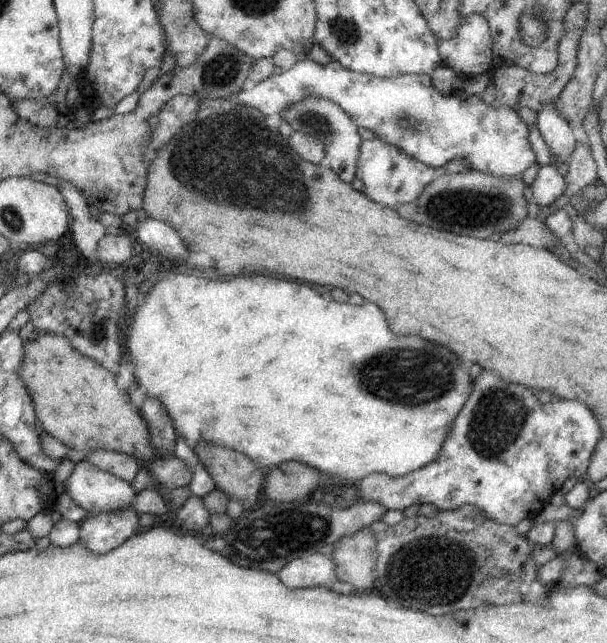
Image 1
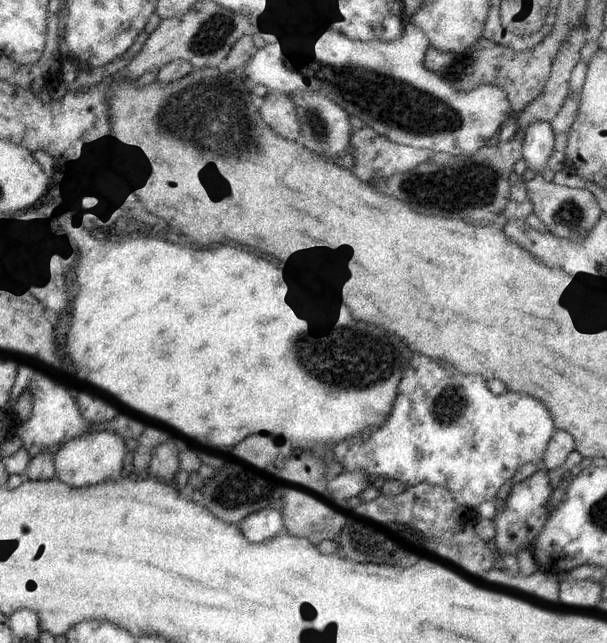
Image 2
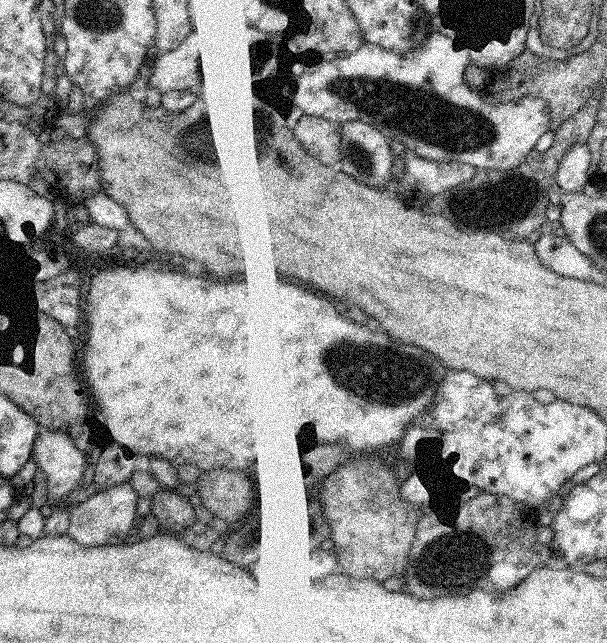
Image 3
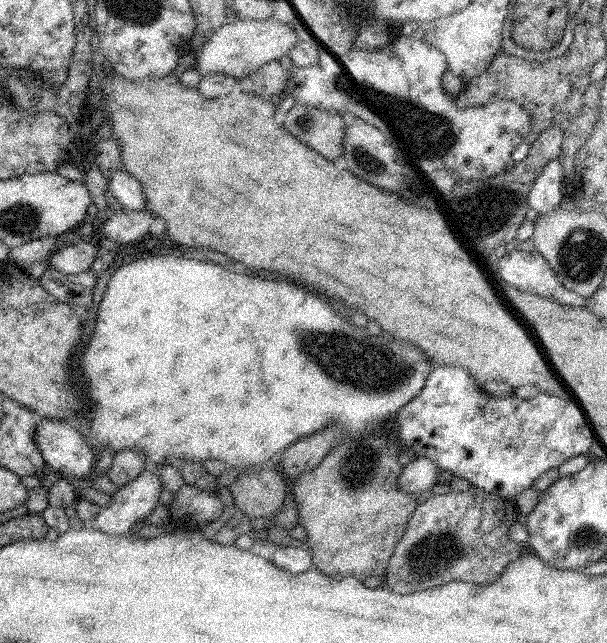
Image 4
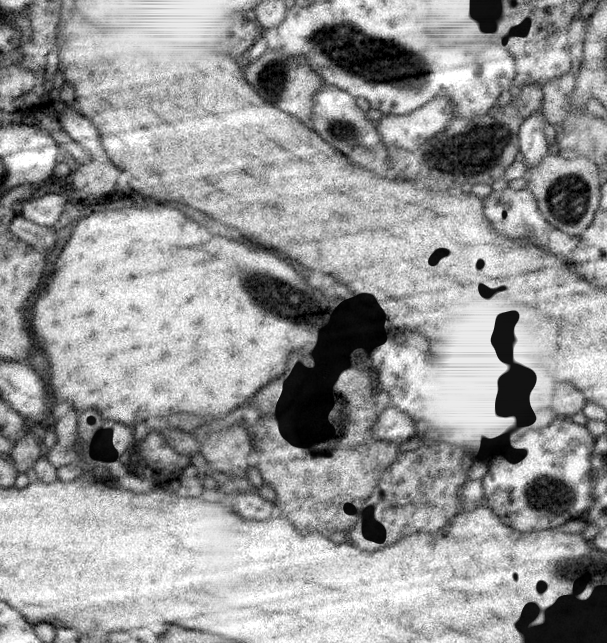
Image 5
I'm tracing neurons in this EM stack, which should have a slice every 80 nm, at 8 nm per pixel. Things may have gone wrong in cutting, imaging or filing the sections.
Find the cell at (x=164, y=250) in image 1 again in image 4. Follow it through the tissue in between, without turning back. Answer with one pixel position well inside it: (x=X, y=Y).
(x=127, y=188)

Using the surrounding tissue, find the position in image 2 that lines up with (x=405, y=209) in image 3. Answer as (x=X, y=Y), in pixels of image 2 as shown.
(x=366, y=190)

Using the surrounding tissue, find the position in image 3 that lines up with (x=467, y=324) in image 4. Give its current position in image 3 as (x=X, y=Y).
(x=467, y=333)

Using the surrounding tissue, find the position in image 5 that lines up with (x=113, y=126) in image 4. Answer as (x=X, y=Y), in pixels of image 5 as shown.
(x=79, y=81)

